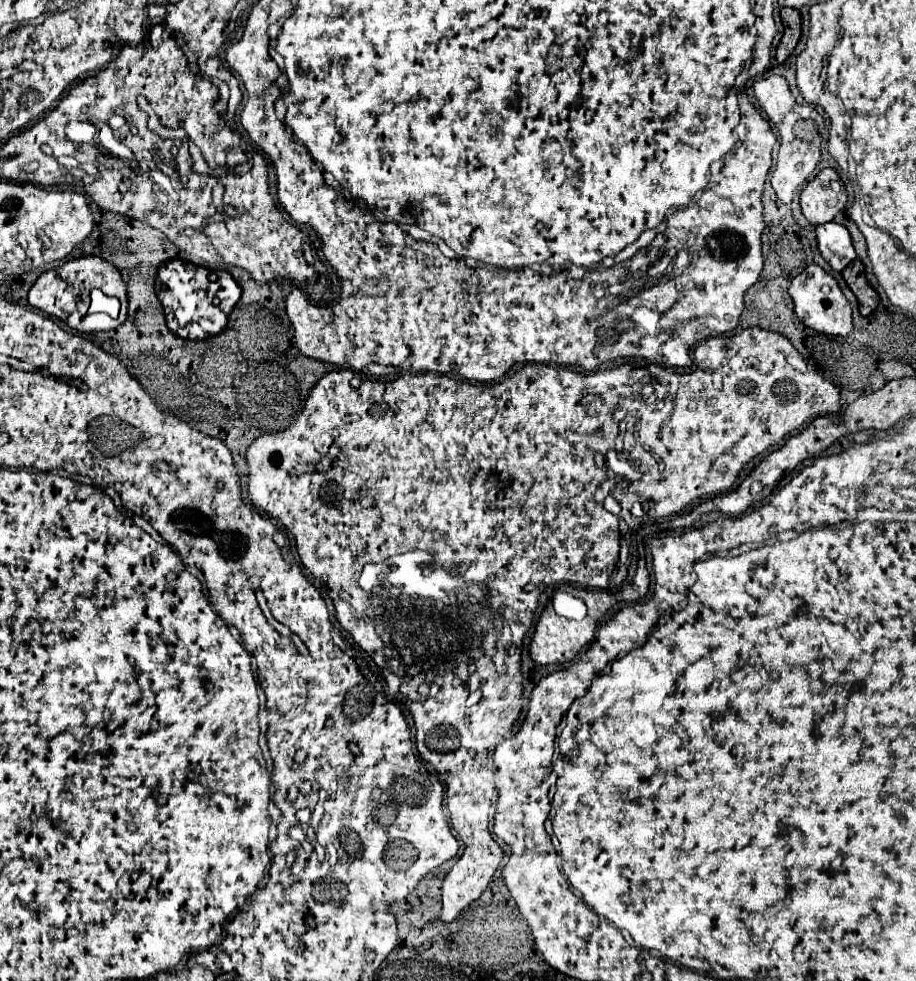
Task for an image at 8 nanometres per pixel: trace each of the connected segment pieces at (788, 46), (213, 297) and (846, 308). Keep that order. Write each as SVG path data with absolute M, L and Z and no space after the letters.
M781 9L781 21L785 33L777 45L777 63L785 63L785 59L793 53L799 37L801 37L801 13L797 9Z
M171 259L159 267L155 293L165 309L167 327L183 339L207 339L225 329L229 313L241 297L241 287L227 271L211 271L183 259Z
M811 263L803 273L799 273L789 287L789 295L795 303L795 313L797 317L811 329L827 335L849 335L853 331L853 321L851 321L851 305L843 291L839 289L837 281L825 273L819 265Z

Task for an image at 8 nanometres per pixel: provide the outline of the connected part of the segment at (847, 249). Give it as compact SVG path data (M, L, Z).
M835 221L817 227L817 247L823 259L835 271L843 271L855 259L855 249L849 231Z

